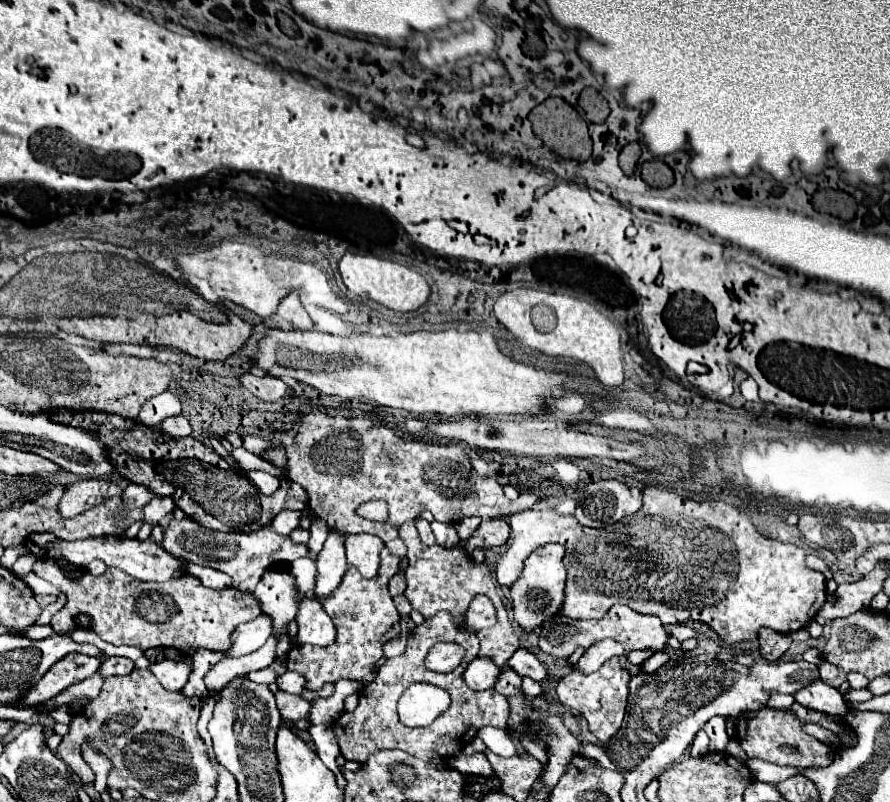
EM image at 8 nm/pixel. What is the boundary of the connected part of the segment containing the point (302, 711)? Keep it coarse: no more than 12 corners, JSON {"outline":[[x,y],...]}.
{"outline":[[277,690],[277,706],[285,720],[307,718],[309,702]]}

